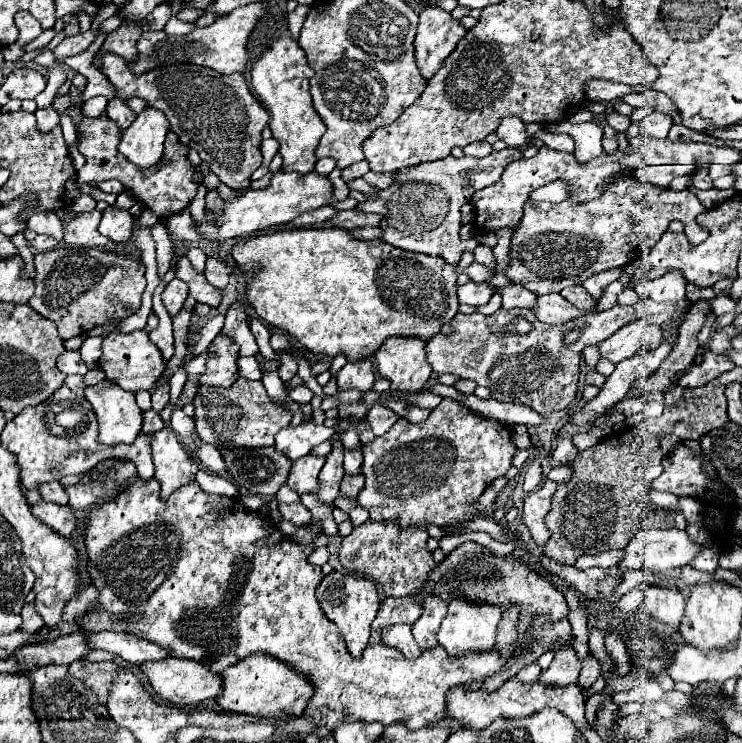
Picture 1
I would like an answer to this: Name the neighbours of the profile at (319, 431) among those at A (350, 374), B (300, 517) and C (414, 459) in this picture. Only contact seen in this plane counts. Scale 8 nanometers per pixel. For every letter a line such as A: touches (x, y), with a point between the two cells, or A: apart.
A: apart
B: apart
C: apart

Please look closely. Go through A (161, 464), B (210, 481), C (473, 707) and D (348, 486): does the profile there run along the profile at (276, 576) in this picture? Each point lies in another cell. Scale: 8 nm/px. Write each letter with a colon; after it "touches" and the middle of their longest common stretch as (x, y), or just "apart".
A: touches (173, 492)
B: touches (212, 493)
C: touches (445, 696)
D: apart

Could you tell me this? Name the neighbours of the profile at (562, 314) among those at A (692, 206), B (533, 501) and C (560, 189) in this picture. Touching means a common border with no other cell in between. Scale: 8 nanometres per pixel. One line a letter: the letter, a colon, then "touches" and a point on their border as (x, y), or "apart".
A: touches (548, 293)
B: apart
C: apart

